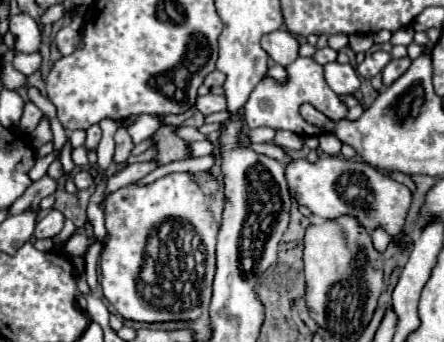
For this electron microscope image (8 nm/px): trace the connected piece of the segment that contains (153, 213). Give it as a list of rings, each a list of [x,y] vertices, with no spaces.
[[[173,173],[145,187],[127,185],[111,193],[105,201],[105,227],[109,239],[103,247],[99,261],[103,275],[101,287],[105,299],[125,319],[141,321],[141,323],[169,321],[169,315],[165,315],[165,311],[157,311],[157,307],[149,307],[149,303],[141,303],[141,295],[137,295],[137,271],[141,271],[141,251],[145,251],[145,239],[149,239],[149,231],[153,231],[157,223],[165,223],[165,219],[181,219],[181,223],[193,223],[193,227],[201,231],[201,243],[205,247],[205,257],[207,257],[207,299],[201,299],[201,303],[193,307],[193,311],[185,311],[185,319],[197,319],[209,307],[211,285],[215,275],[215,245],[217,245],[219,225],[215,223],[215,217],[207,207],[207,197],[199,189],[195,179],[189,173]]]

